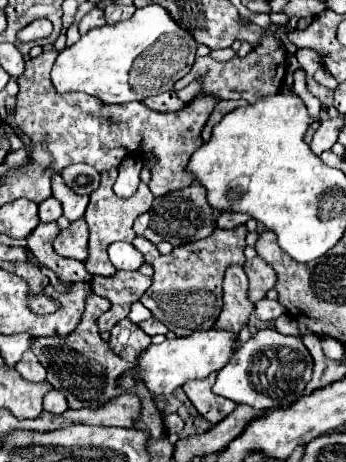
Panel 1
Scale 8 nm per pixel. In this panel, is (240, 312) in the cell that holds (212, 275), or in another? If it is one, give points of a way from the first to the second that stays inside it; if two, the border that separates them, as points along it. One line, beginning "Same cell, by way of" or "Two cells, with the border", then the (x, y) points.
Two cells, with the border (214, 327), (223, 306), (222, 282), (225, 269), (229, 265), (240, 265), (243, 267)

